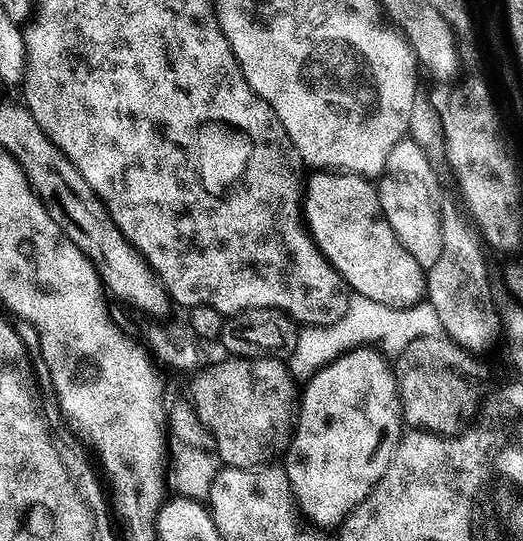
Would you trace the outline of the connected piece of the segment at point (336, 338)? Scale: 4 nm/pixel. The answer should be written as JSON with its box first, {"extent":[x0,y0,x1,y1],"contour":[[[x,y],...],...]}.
{"extent":[288,295,443,379],"contour":[[[354,295],[351,296],[345,316],[336,324],[299,328],[296,351],[292,351],[288,358],[288,368],[291,377],[309,379],[316,370],[323,369],[341,353],[347,353],[350,349],[370,347],[377,343],[383,353],[397,355],[417,337],[440,337],[443,333],[440,315],[436,315],[436,307],[432,307],[429,300],[423,299],[412,307],[389,309],[384,307],[384,303],[376,303],[376,299],[364,299]]]}

